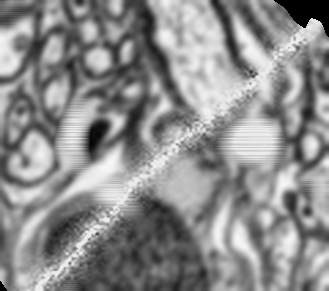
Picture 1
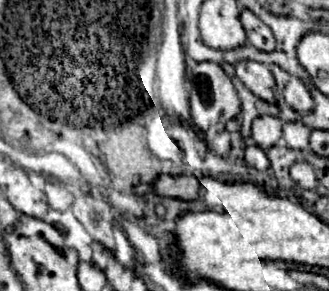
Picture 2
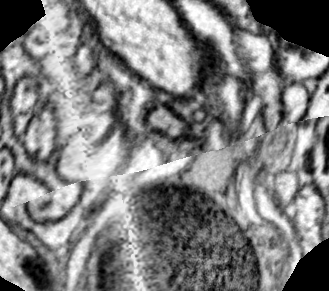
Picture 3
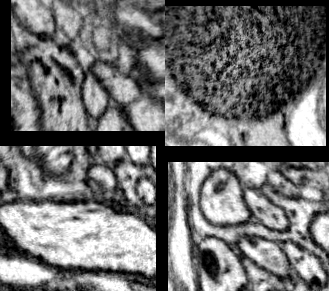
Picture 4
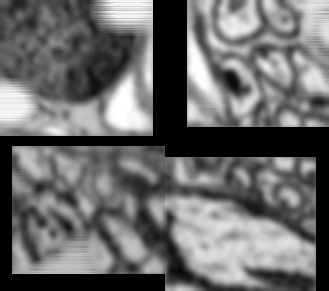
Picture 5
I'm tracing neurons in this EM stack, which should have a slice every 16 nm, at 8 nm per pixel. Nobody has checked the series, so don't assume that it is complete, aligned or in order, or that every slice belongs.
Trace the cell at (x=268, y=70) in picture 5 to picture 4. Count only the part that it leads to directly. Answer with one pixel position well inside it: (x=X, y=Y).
(x=267, y=254)

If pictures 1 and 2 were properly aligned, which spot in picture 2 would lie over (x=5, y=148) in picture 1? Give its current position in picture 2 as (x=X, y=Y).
(x=243, y=7)

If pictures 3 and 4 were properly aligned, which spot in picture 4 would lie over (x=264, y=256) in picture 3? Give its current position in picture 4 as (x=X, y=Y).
(x=180, y=104)

